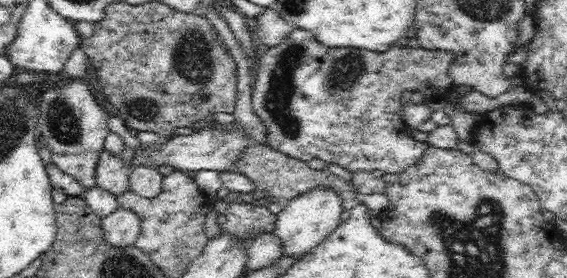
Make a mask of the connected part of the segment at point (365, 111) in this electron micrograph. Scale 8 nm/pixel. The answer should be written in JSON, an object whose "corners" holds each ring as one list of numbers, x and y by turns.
{"corners":[[294,27,284,41,255,58,252,108,264,123,268,134,266,142,274,150,304,162,319,157,350,172,380,170,398,175,418,163,422,152,429,146,413,139,412,129,401,120,402,93,419,91,426,100,444,98,456,87,449,74,454,58,449,51,422,46,392,45,383,52,356,47,326,47,311,31]]}

